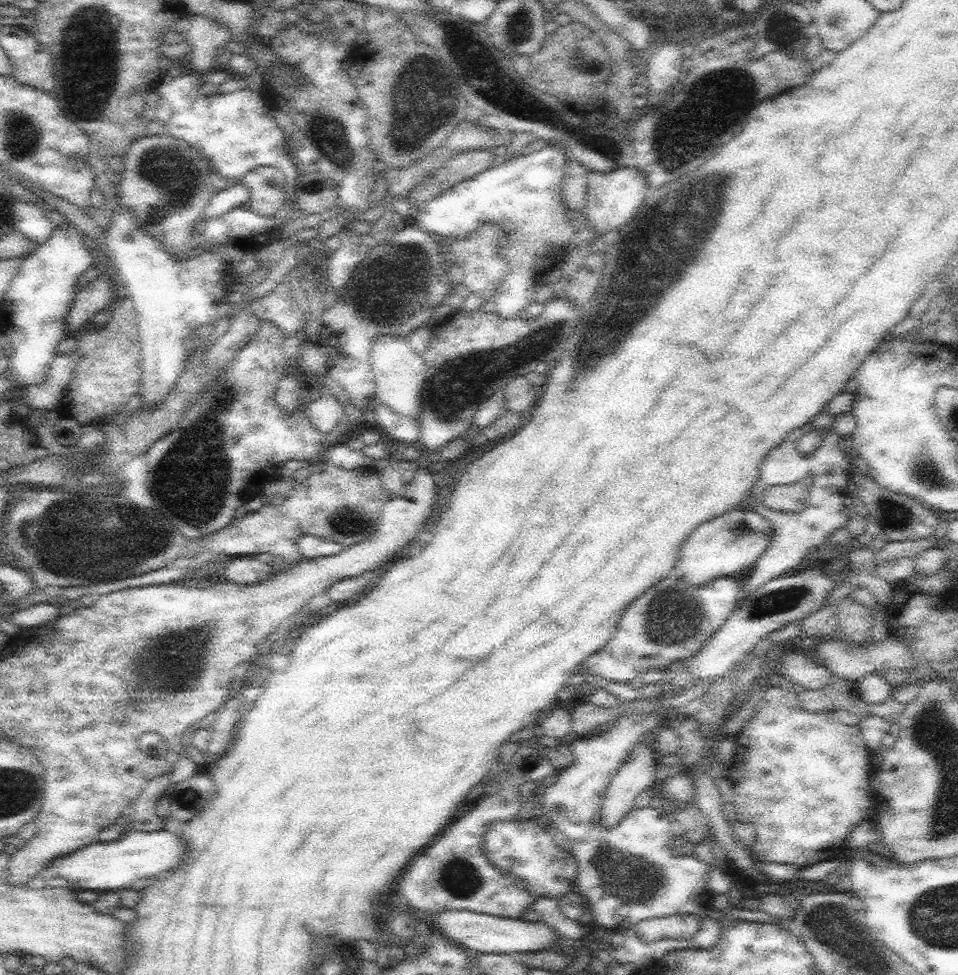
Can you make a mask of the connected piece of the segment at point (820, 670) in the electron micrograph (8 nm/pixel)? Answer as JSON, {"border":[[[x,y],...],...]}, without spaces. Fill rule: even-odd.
{"border":[[[780,647],[776,666],[780,674],[792,681],[794,685],[800,684],[808,690],[826,688],[826,684],[830,682],[828,667],[818,666],[814,662],[814,658],[806,658],[802,653],[793,652],[783,647]]]}

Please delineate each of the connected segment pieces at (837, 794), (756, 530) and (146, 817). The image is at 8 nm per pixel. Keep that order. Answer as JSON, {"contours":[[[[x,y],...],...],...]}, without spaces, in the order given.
{"contours":[[[[768,688],[764,698],[760,700],[755,708],[752,718],[744,725],[741,731],[732,737],[735,740],[734,756],[728,769],[728,778],[732,781],[735,790],[734,806],[737,819],[740,822],[752,823],[756,829],[756,842],[750,851],[755,860],[762,864],[764,862],[779,862],[780,864],[795,864],[796,866],[810,866],[822,860],[836,859],[841,852],[848,852],[847,838],[850,833],[862,822],[870,822],[875,812],[876,802],[870,792],[871,785],[869,775],[872,769],[872,750],[866,745],[864,737],[858,725],[849,726],[838,719],[836,710],[822,711],[819,713],[808,712],[804,708],[801,696],[794,689]]],[[[736,508],[722,516],[704,522],[682,546],[676,566],[670,576],[680,577],[691,585],[701,585],[714,579],[742,574],[755,566],[760,556],[766,553],[773,538],[773,524],[757,510]]],[[[171,772],[164,773],[149,783],[146,783],[144,790],[136,799],[133,805],[135,811],[129,817],[128,830],[142,832],[156,832],[165,828],[170,823],[171,815],[161,817],[157,813],[158,801],[166,794],[167,787],[171,784]]]]}

